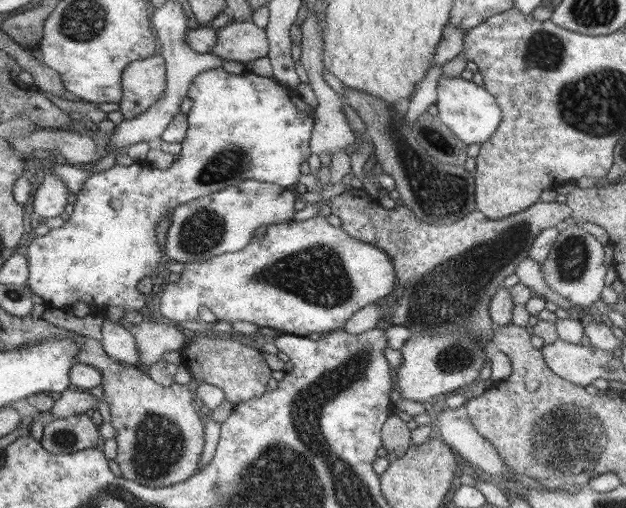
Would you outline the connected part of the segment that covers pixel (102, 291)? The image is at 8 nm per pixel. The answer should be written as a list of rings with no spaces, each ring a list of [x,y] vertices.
[[[219,66],[215,69],[208,69],[200,72],[189,85],[187,97],[191,98],[191,108],[187,114],[188,127],[186,128],[186,136],[180,142],[180,158],[172,162],[167,167],[167,170],[151,170],[151,167],[144,163],[131,163],[129,166],[121,166],[120,164],[114,164],[111,168],[105,170],[99,170],[93,172],[87,180],[83,182],[83,186],[78,190],[76,194],[76,202],[72,204],[72,212],[67,216],[67,220],[63,222],[62,226],[48,230],[43,236],[37,236],[31,240],[31,243],[27,247],[25,252],[28,260],[28,277],[25,286],[30,290],[31,294],[39,296],[45,302],[49,308],[59,308],[59,310],[68,310],[71,308],[71,304],[75,302],[83,302],[92,309],[95,313],[105,313],[108,307],[122,306],[122,312],[135,312],[143,308],[143,300],[145,300],[144,294],[139,294],[135,284],[143,278],[153,272],[153,268],[159,264],[161,260],[161,250],[157,246],[156,239],[156,224],[163,218],[172,212],[179,204],[185,204],[190,200],[201,198],[202,196],[209,195],[211,193],[223,190],[229,186],[235,184],[241,184],[245,180],[255,180],[258,182],[275,184],[279,187],[285,188],[285,186],[291,186],[291,184],[297,184],[299,178],[299,166],[301,162],[306,160],[309,156],[309,149],[307,148],[307,142],[310,142],[311,136],[311,124],[313,122],[313,112],[307,104],[303,104],[299,100],[299,96],[295,94],[295,90],[287,90],[283,88],[272,77],[257,76],[255,73],[243,72],[237,75],[230,75],[223,71]]]

